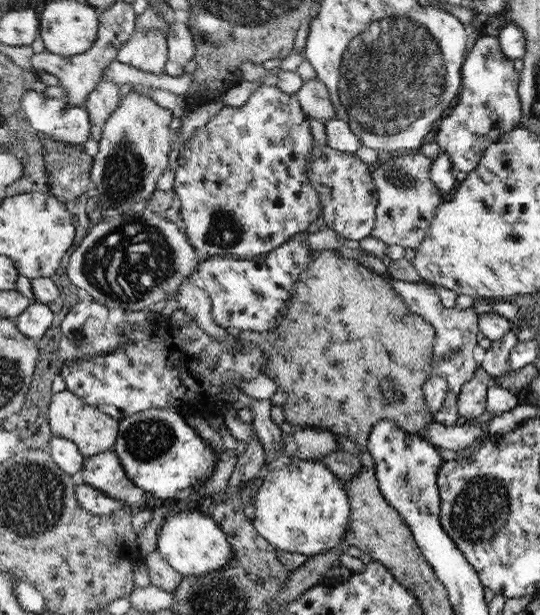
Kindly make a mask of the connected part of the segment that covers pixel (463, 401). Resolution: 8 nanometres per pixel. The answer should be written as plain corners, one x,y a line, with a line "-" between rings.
483,368
477,369
473,380
469,381
457,396
459,415
472,421
476,417
485,417
489,387
494,387
493,375
489,375

